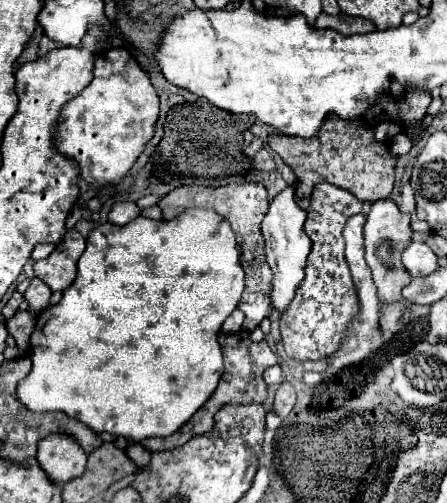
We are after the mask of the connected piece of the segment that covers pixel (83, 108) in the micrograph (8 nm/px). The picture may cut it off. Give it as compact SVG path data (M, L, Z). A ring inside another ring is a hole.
M110 48L96 56L94 80L84 92L62 106L52 138L54 148L78 164L80 176L88 182L88 198L96 196L104 186L122 182L144 152L146 142L154 136L158 112L158 94L148 74L126 48Z

